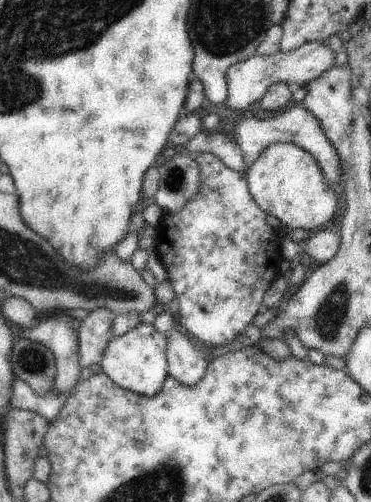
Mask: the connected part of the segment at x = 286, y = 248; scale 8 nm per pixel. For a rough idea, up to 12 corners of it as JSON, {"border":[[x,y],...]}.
{"border":[[321,229],[310,238],[279,237],[284,260],[301,254],[328,262],[338,250],[341,234]]}

